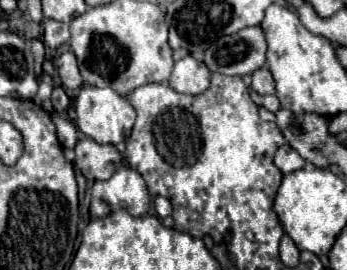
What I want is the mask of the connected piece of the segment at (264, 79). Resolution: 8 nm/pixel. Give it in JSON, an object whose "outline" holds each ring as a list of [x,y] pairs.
{"outline":[[[267,66],[259,68],[259,70],[253,74],[251,88],[253,88],[259,96],[265,96],[265,94],[275,94],[273,76],[271,76],[271,72],[269,72],[269,68],[267,68]]]}

